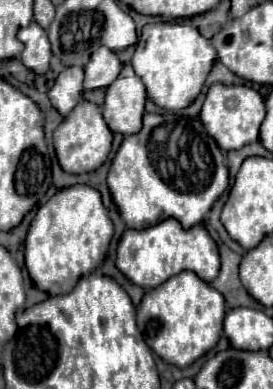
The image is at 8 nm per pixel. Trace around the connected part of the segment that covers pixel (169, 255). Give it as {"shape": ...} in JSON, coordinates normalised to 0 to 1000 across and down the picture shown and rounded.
{"shape":[[[601,563],[593,573],[491,594],[462,589],[432,625],[425,686],[505,738],[557,743],[593,733],[608,717],[659,697],[711,697],[740,722],[769,728],[806,697],[806,656],[799,630],[747,589],[747,578],[711,578],[696,589],[667,589],[645,563]]]}

